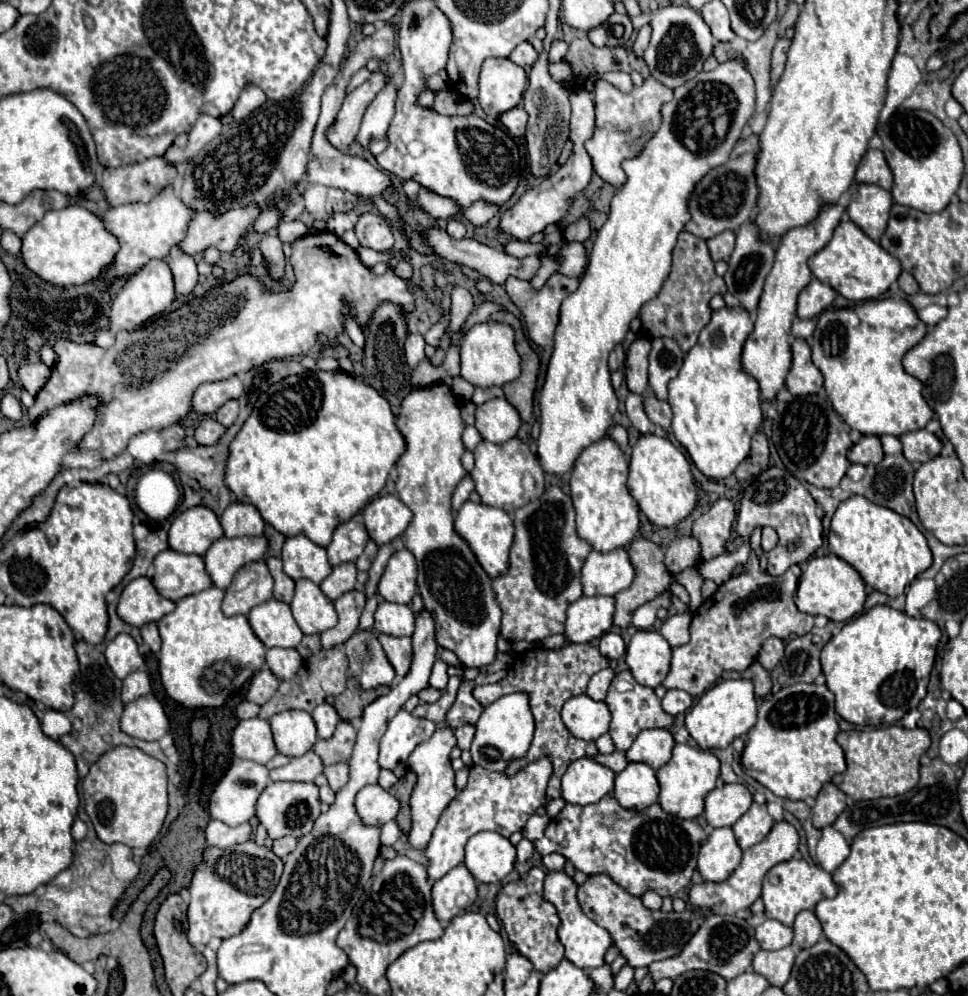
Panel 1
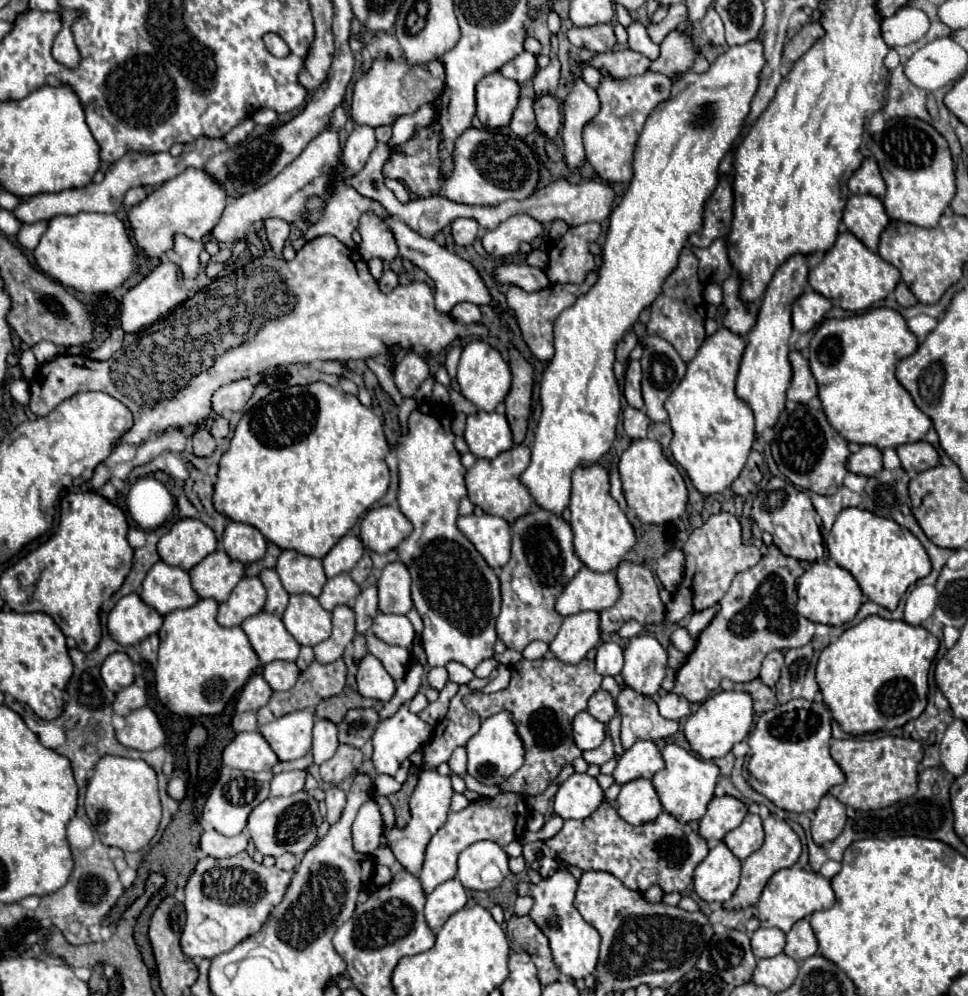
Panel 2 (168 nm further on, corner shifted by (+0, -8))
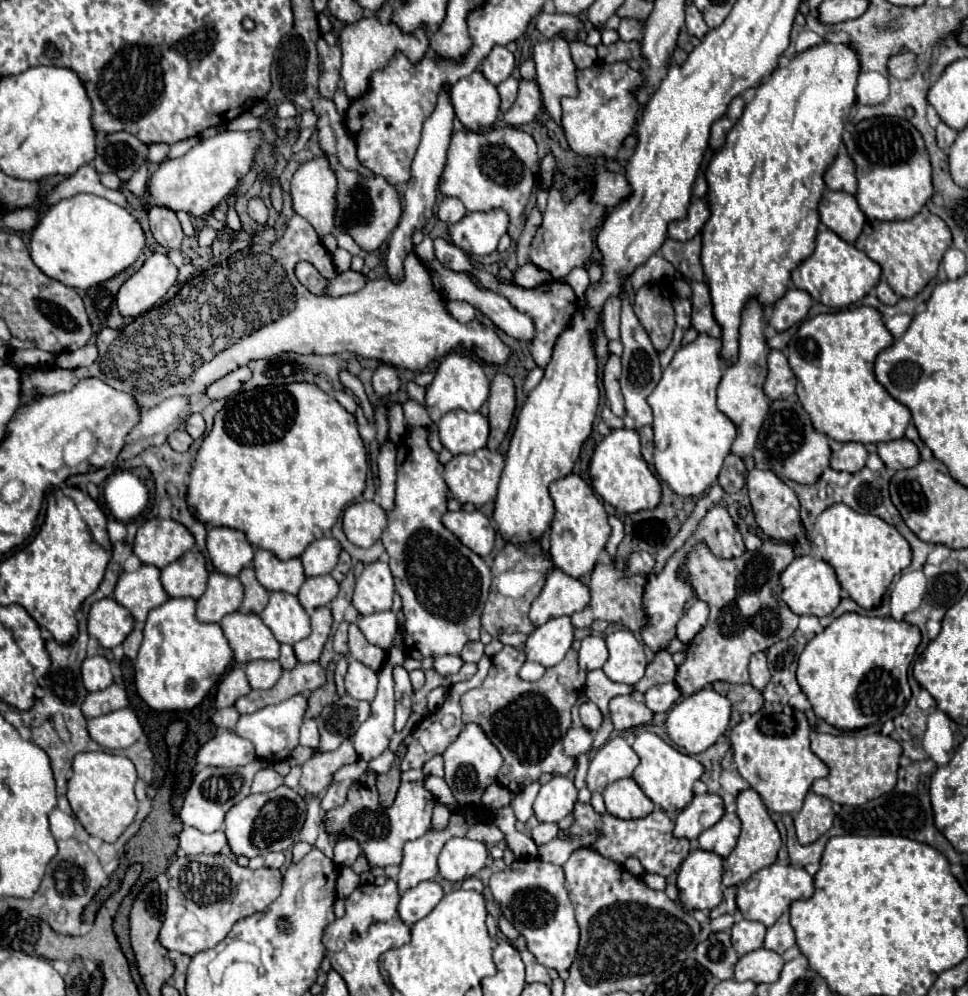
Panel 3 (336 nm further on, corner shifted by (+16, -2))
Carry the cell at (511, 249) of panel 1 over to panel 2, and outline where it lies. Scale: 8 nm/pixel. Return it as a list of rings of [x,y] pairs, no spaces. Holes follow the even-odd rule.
[[[536,249],[536,251],[528,253],[526,263],[528,263],[528,265],[532,265],[532,267],[538,267],[538,269],[546,269],[546,265],[548,265],[548,253],[546,253],[546,251]]]

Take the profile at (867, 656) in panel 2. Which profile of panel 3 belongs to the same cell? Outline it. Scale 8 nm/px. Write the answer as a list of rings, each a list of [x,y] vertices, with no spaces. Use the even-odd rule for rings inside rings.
[[[844,613],[804,647],[798,659],[798,683],[806,693],[816,717],[828,725],[854,731],[898,717],[908,699],[908,665],[920,645],[920,629],[892,617],[864,617]]]

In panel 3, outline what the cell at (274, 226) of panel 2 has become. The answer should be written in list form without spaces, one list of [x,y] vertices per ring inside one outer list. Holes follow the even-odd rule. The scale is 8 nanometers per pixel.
[[[254,197],[254,199],[248,201],[248,215],[250,215],[256,223],[260,223],[260,225],[266,223],[266,219],[268,219],[268,209],[266,209],[266,205],[264,205],[264,201],[262,201],[260,197]]]

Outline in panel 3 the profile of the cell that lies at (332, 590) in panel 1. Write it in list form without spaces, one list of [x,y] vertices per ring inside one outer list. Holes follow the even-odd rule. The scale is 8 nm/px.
[[[332,575],[308,577],[300,587],[298,601],[306,611],[312,611],[316,607],[330,605],[336,593],[338,593],[338,583],[332,579]]]

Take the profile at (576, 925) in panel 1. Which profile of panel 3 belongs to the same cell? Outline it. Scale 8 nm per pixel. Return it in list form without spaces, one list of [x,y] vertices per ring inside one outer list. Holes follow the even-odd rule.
[[[516,859],[510,869],[506,867],[490,877],[490,889],[500,905],[502,915],[520,931],[520,935],[526,939],[528,951],[538,959],[538,963],[556,971],[570,969],[578,949],[578,923],[564,889],[562,867],[544,863],[540,859]]]

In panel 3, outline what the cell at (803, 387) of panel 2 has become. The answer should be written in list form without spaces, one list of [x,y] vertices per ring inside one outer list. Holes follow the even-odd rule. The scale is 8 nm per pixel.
[[[772,349],[768,355],[768,377],[764,381],[764,393],[770,399],[788,399],[794,395],[796,383],[796,375],[788,365],[786,355],[778,349]]]

